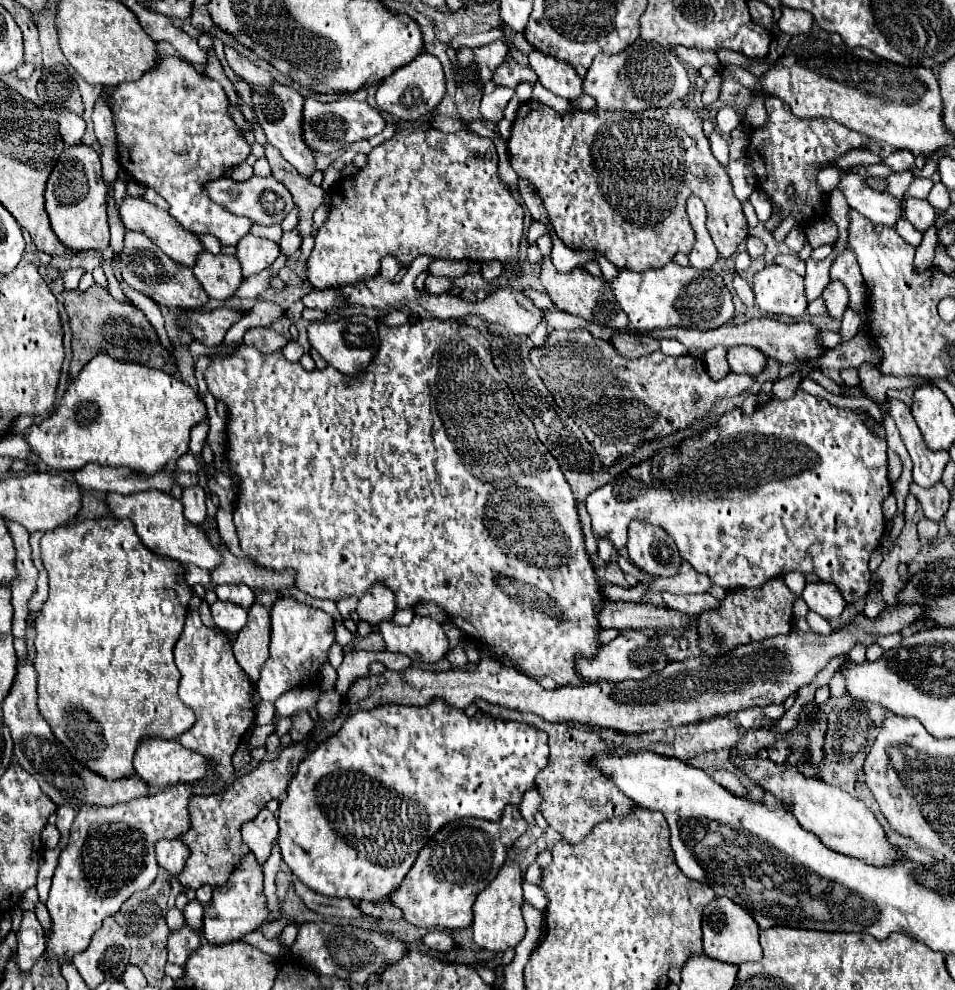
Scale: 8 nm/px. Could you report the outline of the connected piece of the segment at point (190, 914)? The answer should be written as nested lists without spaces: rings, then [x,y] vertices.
[[[198,900],[188,901],[188,905],[184,907],[186,925],[190,925],[192,929],[200,929],[202,927],[202,915],[204,915],[204,908]]]

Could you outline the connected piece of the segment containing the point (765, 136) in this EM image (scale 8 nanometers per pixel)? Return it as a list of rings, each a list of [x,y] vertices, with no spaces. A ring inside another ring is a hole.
[[[766,99],[766,111],[768,111],[768,123],[762,129],[756,129],[750,133],[750,147],[748,155],[754,161],[754,169],[758,173],[760,189],[770,195],[770,201],[774,207],[778,207],[784,217],[792,213],[796,221],[812,221],[822,213],[824,201],[820,199],[824,193],[816,187],[816,173],[818,165],[824,165],[830,159],[840,157],[848,149],[864,147],[870,139],[864,135],[846,129],[844,125],[830,123],[826,119],[798,119],[792,115],[790,107],[782,103],[780,99]],[[758,155],[762,161],[758,161]],[[786,185],[796,185],[796,199],[786,199]]]

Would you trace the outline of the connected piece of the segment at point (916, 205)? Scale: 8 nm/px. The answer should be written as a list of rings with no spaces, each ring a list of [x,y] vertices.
[[[906,197],[904,199],[904,217],[918,229],[918,231],[926,231],[930,225],[934,225],[934,209],[930,207],[930,203],[926,199],[916,199],[916,197]]]

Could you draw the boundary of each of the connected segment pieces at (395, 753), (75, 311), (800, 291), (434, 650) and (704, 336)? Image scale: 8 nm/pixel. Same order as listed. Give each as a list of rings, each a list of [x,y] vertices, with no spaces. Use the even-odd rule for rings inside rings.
[[[436,699],[428,703],[426,707],[382,705],[382,707],[374,707],[372,711],[356,711],[354,715],[348,717],[348,721],[342,725],[342,729],[336,735],[316,745],[308,753],[308,757],[298,765],[298,771],[288,785],[286,799],[280,803],[280,809],[278,809],[278,823],[280,823],[278,845],[282,849],[282,859],[306,887],[310,887],[312,891],[318,891],[320,895],[348,897],[354,901],[362,901],[362,899],[380,901],[388,897],[400,885],[400,881],[406,877],[412,863],[416,861],[418,851],[444,823],[450,823],[462,817],[498,821],[502,815],[502,809],[508,803],[518,805],[524,791],[534,787],[534,777],[546,767],[546,763],[548,763],[548,737],[546,733],[538,731],[534,725],[526,725],[518,721],[496,721],[480,711],[474,717],[468,717],[462,709],[450,707],[442,699]]]
[[[94,283],[88,291],[64,291],[64,309],[70,317],[72,327],[72,361],[70,379],[76,379],[80,369],[98,353],[112,355],[112,359],[124,359],[142,363],[144,367],[162,369],[164,373],[176,373],[174,355],[164,349],[152,323],[146,319],[142,309],[128,301],[116,301],[102,285]]]
[[[780,265],[764,267],[754,275],[752,289],[756,305],[768,315],[788,315],[798,319],[806,313],[804,281],[792,269]]]
[[[414,617],[410,625],[382,621],[378,629],[386,649],[408,655],[412,663],[436,663],[450,651],[450,641],[446,639],[442,625],[430,617]]]
[[[762,317],[762,319],[752,319],[744,325],[722,325],[714,331],[692,331],[692,329],[682,329],[682,327],[672,327],[672,329],[664,329],[664,331],[652,331],[650,335],[656,337],[656,339],[664,339],[664,337],[670,337],[670,339],[678,339],[682,345],[686,345],[688,349],[690,347],[702,347],[702,349],[712,349],[716,345],[722,345],[726,349],[734,347],[734,345],[752,345],[756,349],[760,349],[762,353],[770,355],[772,359],[780,361],[780,363],[794,363],[794,361],[804,361],[804,359],[814,359],[822,353],[822,349],[818,347],[816,341],[816,333],[820,329],[816,325],[810,325],[810,323],[792,323],[792,325],[786,325],[786,323],[780,323],[776,319],[770,319],[770,317]]]

